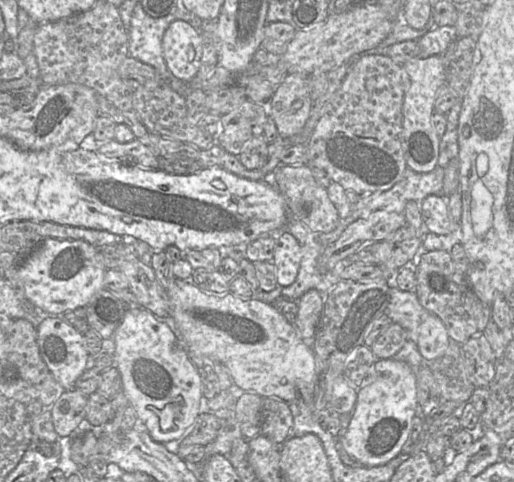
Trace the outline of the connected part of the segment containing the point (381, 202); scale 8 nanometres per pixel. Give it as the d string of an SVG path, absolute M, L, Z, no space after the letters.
M436 166L436 168L427 173L417 173L410 168L406 168L402 178L392 188L386 191L377 191L365 193L359 196L356 203L352 204L348 217L339 218L338 226L329 233L318 234L318 241L323 247L333 244L345 230L345 228L357 219L367 217L374 211L383 210L387 212L404 213L405 206L408 201L422 202L422 200L431 194L442 194L444 179L444 168Z

